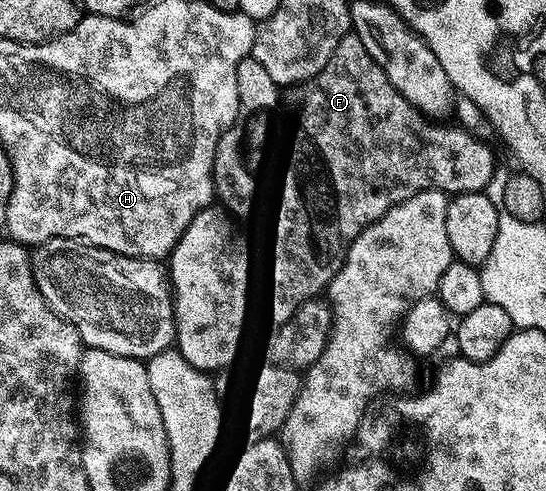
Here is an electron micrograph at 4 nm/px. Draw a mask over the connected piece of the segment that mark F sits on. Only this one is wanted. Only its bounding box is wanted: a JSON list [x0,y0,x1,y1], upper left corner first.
[212,31,494,326]

